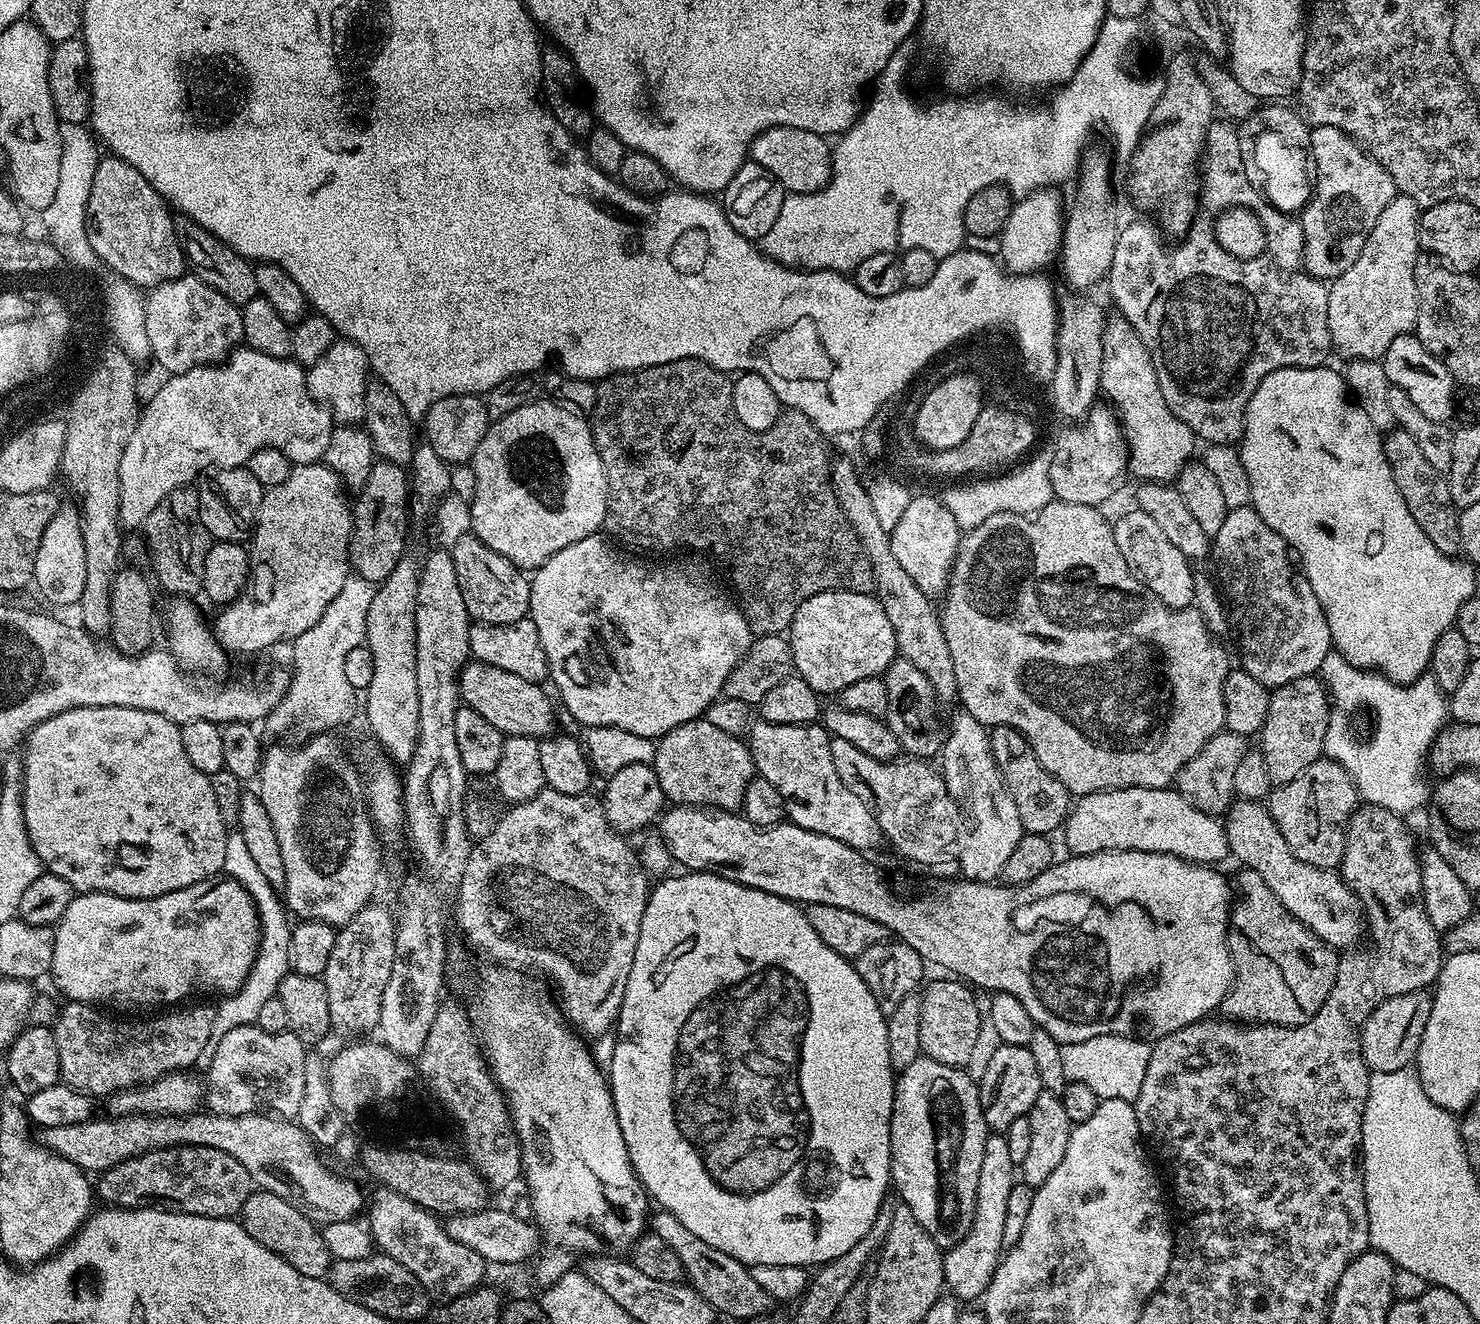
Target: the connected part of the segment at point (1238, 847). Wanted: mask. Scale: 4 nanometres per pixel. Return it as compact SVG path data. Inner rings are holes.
M1237 799L1228 809L1223 825L1228 835L1229 853L1237 856L1243 867L1262 877L1262 882L1274 890L1278 902L1286 906L1294 919L1305 924L1333 950L1352 950L1359 945L1356 943L1360 935L1363 937L1366 932L1366 917L1358 897L1340 877L1339 871L1310 866L1310 862L1297 858L1294 850L1286 846L1282 830L1278 830L1274 818L1261 801Z

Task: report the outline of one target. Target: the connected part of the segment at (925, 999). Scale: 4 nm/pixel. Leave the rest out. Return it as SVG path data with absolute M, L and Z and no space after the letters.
M959 978L944 979L948 980L925 983L919 993L922 1002L918 1029L920 1051L934 1062L942 1062L951 1068L964 1068L971 1062L976 1043L980 1040L980 1004L976 1001L977 993L965 981Z

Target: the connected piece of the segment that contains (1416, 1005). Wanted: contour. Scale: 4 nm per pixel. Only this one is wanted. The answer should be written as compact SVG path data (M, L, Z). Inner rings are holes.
M1421 990L1392 996L1373 1010L1360 1032L1360 1049L1369 1073L1402 1070L1415 1061L1422 1030L1426 1030L1426 1022L1430 1022L1431 1009L1432 992Z

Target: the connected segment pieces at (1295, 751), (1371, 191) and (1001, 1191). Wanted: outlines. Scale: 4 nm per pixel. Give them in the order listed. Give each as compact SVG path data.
M1319 675L1294 678L1294 682L1286 682L1286 686L1271 689L1266 722L1258 733L1258 748L1266 758L1266 770L1273 785L1285 784L1290 782L1290 778L1298 778L1298 774L1302 774L1306 766L1324 756L1330 719L1326 689L1328 688Z
M1334 126L1311 129L1310 164L1314 169L1314 183L1311 185L1308 204L1298 216L1304 235L1302 263L1309 276L1331 282L1346 270L1350 270L1350 266L1354 266L1358 254L1362 254L1362 246L1366 242L1366 238L1370 238L1370 230L1374 230L1374 222L1378 222L1382 210L1386 210L1386 206L1390 206L1390 202L1398 193L1394 178L1390 178L1390 174L1386 174L1386 170L1381 164L1377 160L1373 160L1355 140Z
M990 1134L982 1150L982 1171L978 1173L978 1198L974 1206L974 1222L966 1238L962 1238L962 1242L944 1252L944 1283L947 1291L957 1301L979 1301L990 1286L996 1273L996 1265L1002 1259L1002 1230L1006 1219L1006 1206L1010 1199L1010 1190L1014 1190L1017 1182L1018 1166L1010 1162L1006 1138L1003 1134Z

